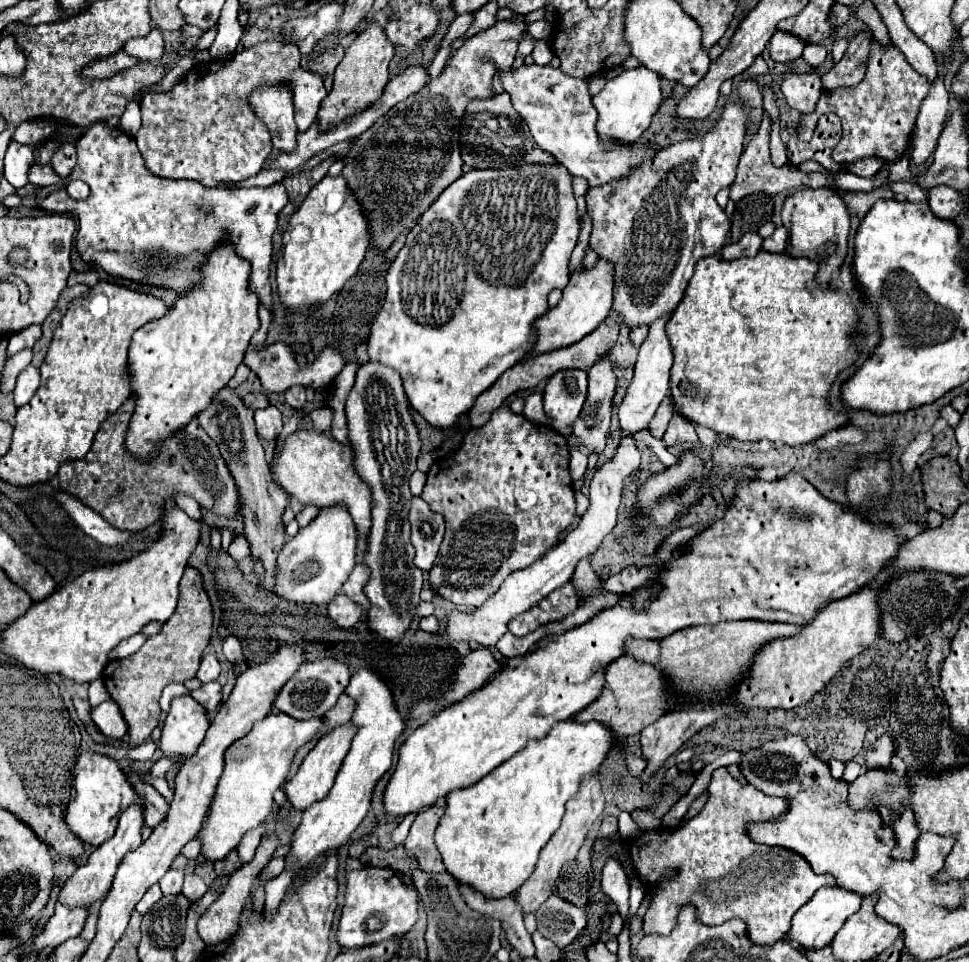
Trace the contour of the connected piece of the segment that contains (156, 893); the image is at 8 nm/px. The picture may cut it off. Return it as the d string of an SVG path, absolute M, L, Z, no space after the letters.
M155 884L155 886L151 886L147 892L145 892L145 896L139 900L139 904L137 904L137 912L141 912L141 914L145 914L159 898L161 898L163 894L161 894L161 890L159 890L159 884Z

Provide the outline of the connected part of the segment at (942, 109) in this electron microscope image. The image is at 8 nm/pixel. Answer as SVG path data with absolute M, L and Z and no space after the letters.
M939 76L929 90L929 96L923 100L919 108L919 116L915 122L913 150L909 154L909 162L921 166L929 160L929 156L937 148L937 138L945 126L945 118L949 112L949 90L945 80Z

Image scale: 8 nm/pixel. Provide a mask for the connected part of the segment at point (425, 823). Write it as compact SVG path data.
M433 806L433 808L421 812L415 818L415 822L409 830L409 836L405 840L407 852L413 852L417 856L417 862L421 864L421 868L431 874L445 870L441 856L433 842L433 834L435 834L435 828L437 828L441 816L443 816L443 808L439 808L439 806Z

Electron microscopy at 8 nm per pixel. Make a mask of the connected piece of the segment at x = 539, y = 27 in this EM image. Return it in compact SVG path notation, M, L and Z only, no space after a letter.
M538 20L528 24L526 30L537 40L545 39L551 34L552 25L546 20Z

